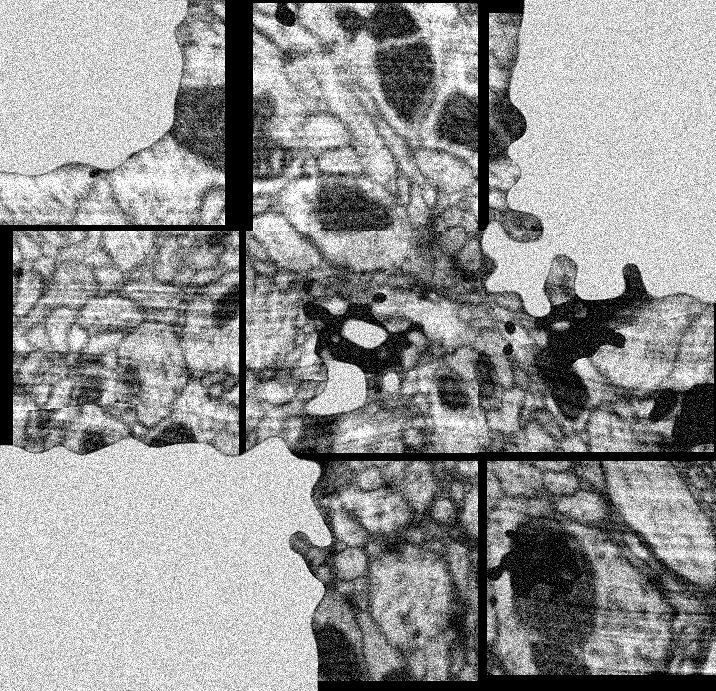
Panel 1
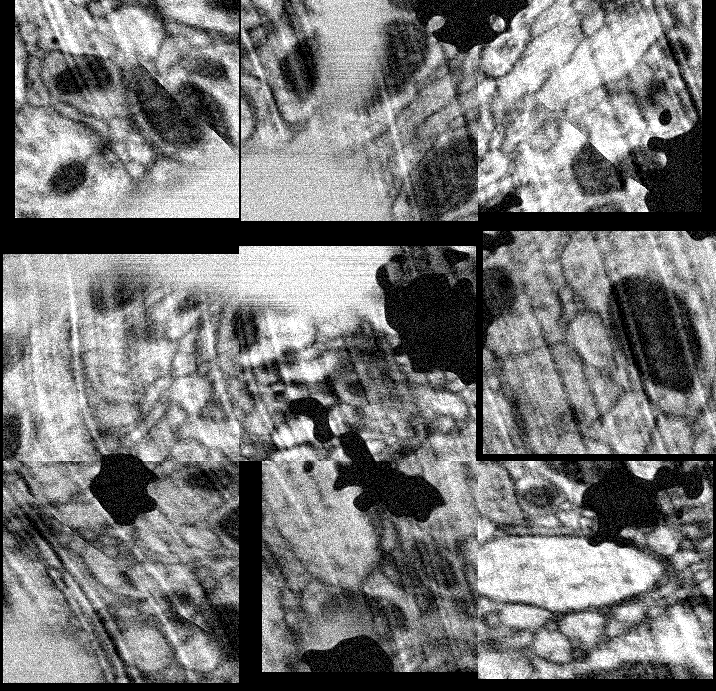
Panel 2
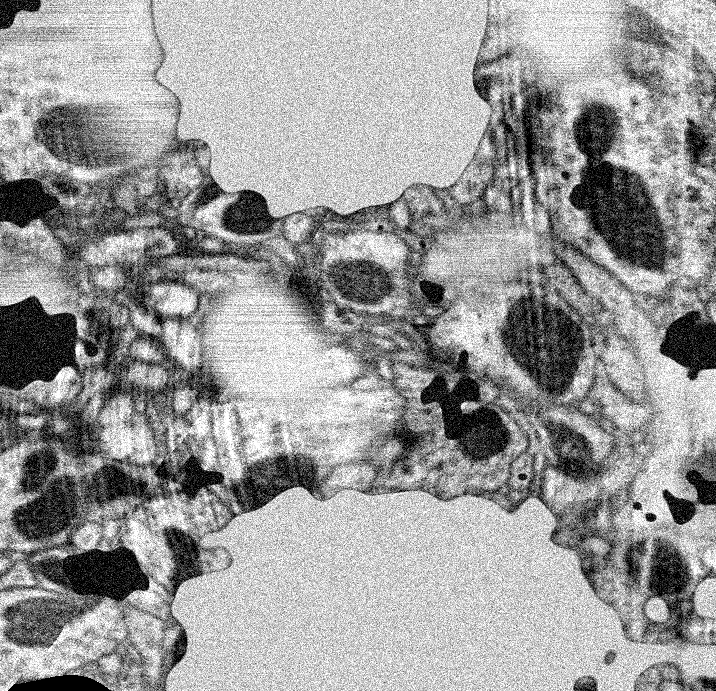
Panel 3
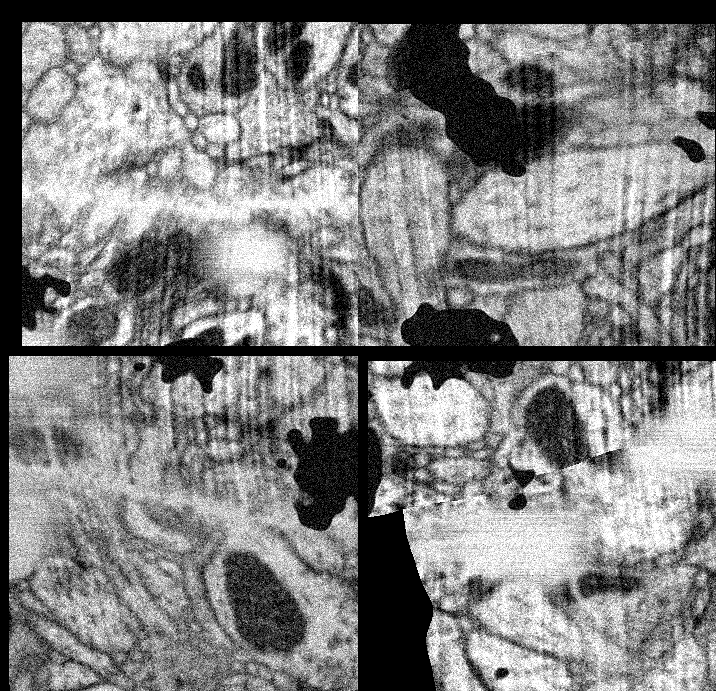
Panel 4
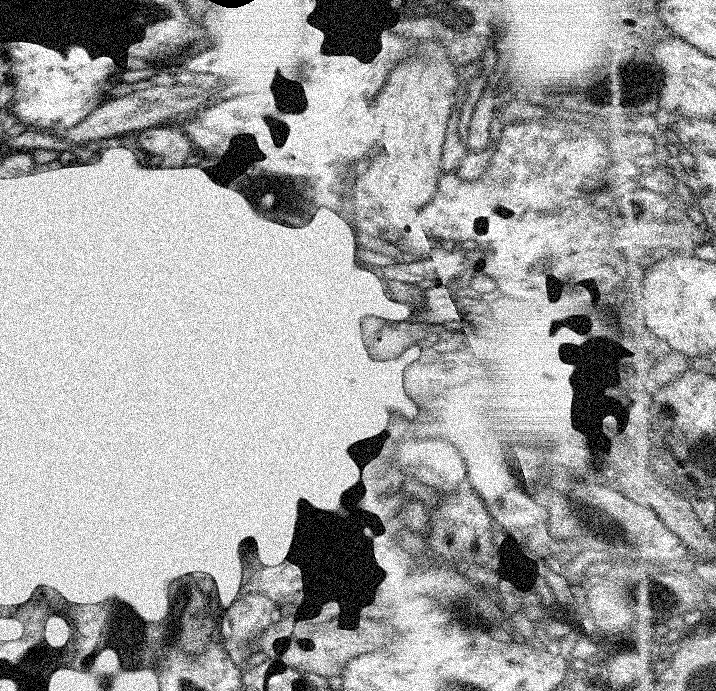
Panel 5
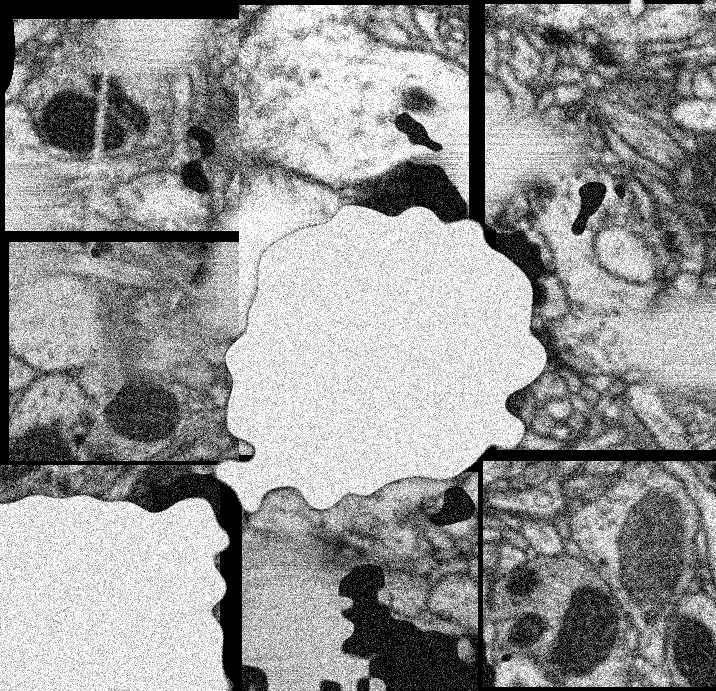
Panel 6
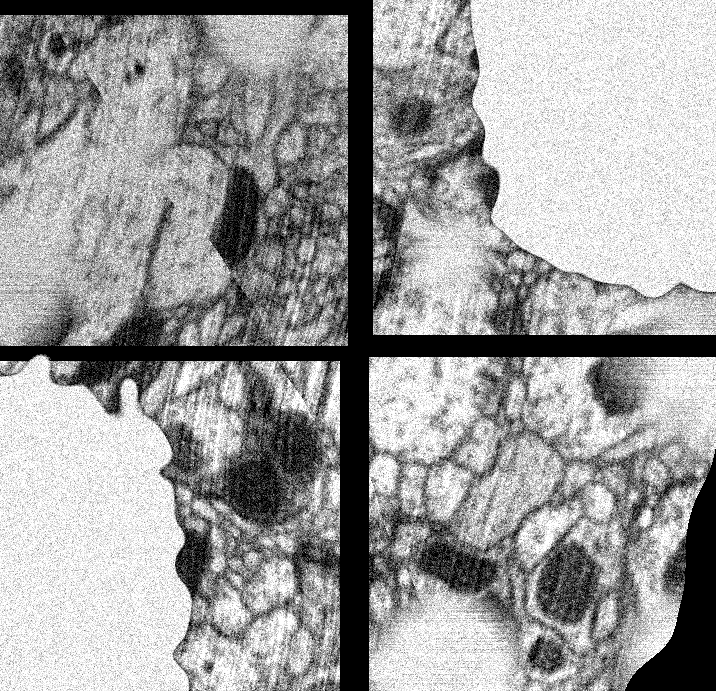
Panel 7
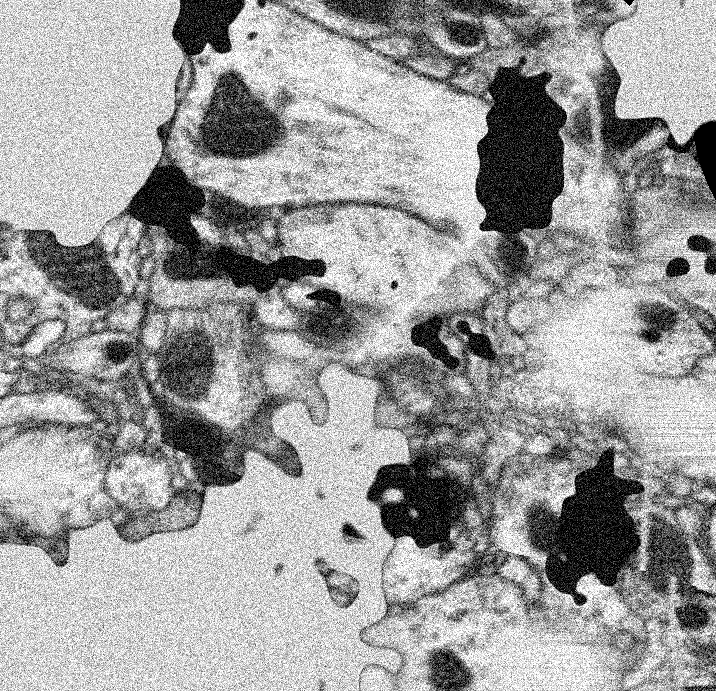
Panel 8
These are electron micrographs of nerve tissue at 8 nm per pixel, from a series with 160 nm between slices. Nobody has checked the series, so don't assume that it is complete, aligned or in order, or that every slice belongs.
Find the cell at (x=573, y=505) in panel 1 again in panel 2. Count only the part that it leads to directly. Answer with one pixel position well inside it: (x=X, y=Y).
(x=583, y=628)

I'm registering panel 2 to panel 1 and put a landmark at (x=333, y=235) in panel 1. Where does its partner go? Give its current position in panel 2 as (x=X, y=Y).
(x=8, y=606)

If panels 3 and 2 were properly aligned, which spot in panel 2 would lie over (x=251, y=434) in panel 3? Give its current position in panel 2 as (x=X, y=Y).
(x=674, y=270)

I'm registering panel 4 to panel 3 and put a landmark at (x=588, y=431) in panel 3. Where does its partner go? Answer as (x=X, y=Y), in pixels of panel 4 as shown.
(x=194, y=550)

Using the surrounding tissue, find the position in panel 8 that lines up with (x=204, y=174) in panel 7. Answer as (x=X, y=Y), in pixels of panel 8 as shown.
(x=418, y=254)

